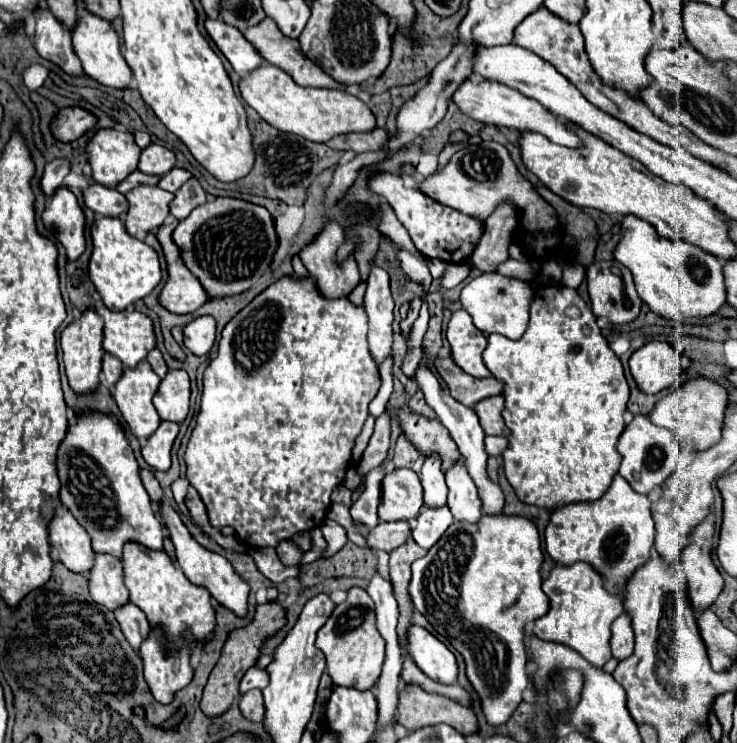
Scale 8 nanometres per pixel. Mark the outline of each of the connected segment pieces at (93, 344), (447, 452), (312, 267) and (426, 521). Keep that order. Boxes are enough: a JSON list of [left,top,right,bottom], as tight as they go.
[[60,308,104,394],[400,408,458,470],[300,218,360,298],[412,504,454,550]]

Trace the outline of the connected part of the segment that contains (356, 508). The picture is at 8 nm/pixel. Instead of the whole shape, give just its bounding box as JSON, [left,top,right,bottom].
[350,468,384,528]

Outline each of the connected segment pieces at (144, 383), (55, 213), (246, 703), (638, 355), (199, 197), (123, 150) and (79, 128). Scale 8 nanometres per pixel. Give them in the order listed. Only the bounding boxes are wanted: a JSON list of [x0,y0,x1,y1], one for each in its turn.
[[114,360,160,442],[42,186,86,260],[240,690,266,722],[630,340,682,394],[170,178,208,220],[86,128,142,188],[50,106,98,142]]

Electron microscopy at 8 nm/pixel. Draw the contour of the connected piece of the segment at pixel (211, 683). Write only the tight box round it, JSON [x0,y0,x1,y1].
[202,602,286,716]

